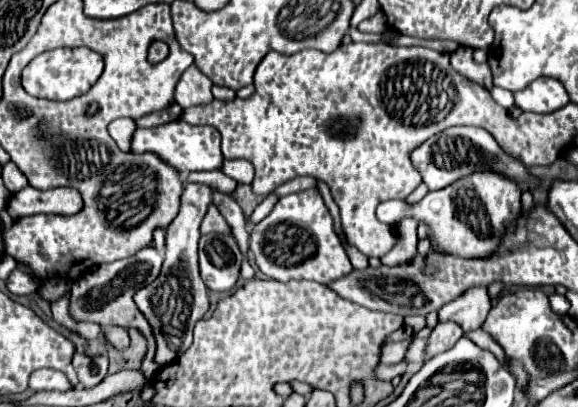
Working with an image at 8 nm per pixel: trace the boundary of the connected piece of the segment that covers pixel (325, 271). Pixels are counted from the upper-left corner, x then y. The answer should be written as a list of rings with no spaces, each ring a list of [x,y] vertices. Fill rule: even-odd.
[[[318,190],[282,196],[274,210],[250,232],[250,250],[258,268],[272,280],[314,280],[330,284],[352,272],[352,264],[334,232],[332,216]]]

